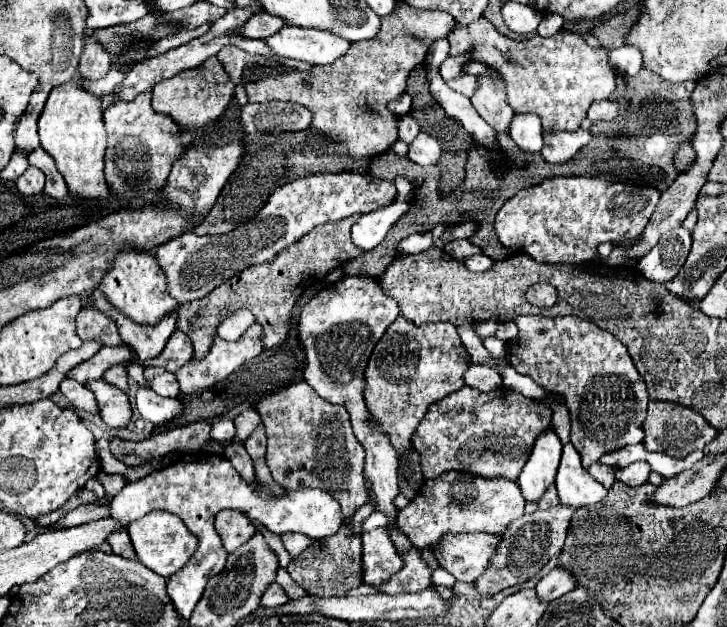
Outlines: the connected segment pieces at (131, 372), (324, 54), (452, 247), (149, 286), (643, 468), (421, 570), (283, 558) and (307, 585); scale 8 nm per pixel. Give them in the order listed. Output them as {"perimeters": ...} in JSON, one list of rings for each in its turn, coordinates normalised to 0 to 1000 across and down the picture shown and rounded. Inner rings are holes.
{"perimeters":[[[[187,577],[179,579],[175,585],[176,601],[186,606],[193,617],[205,619],[201,606],[195,600],[197,590],[198,587],[193,581]]],[[[391,43],[380,56],[363,62],[371,78],[396,94],[413,94],[426,104],[451,104],[481,78],[473,59],[424,43]]],[[[629,381],[623,386],[616,388],[616,391],[611,391],[611,400],[616,404],[622,411],[629,416],[638,416],[646,407],[652,407],[655,404],[662,402],[662,396],[649,389],[642,381]]],[[[171,397],[162,400],[151,432],[146,432],[138,464],[146,467],[149,480],[171,502],[176,502],[182,512],[195,518],[212,518],[226,502],[239,496],[245,490],[242,477],[231,470],[231,455],[226,445],[226,432],[220,432],[220,423],[215,419],[215,407],[209,400],[198,397]]],[[[872,738],[858,748],[847,748],[847,764],[867,777],[880,777],[880,774],[891,770],[891,758],[894,758],[891,738]]],[[[567,869],[564,879],[558,879],[550,887],[556,895],[553,907],[545,917],[539,917],[539,923],[534,930],[528,930],[528,936],[523,933],[520,943],[525,943],[525,946],[572,946],[572,943],[580,943],[594,933],[594,907],[580,892],[580,879],[575,872]]],[[[345,829],[345,833],[351,842],[363,853],[363,858],[366,860],[366,864],[371,874],[381,884],[382,892],[385,892],[385,904],[393,904],[393,901],[396,901],[396,895],[399,895],[399,885],[396,885],[387,856],[369,847],[369,844],[366,844],[366,841],[363,841],[363,837],[355,831]]],[[[476,825],[462,853],[432,863],[393,904],[399,920],[426,949],[473,952],[481,939],[498,933],[498,866],[495,866],[495,853],[484,847],[481,837],[484,837],[484,825]]]]}

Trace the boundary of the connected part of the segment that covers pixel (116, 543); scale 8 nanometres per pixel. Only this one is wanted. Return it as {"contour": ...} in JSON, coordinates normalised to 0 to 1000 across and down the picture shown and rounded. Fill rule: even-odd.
{"contour":[[[160,847],[157,853],[149,856],[149,866],[154,872],[154,879],[160,885],[168,885],[171,892],[187,892],[187,882],[184,882],[184,872],[179,866],[179,856],[173,847]]]}

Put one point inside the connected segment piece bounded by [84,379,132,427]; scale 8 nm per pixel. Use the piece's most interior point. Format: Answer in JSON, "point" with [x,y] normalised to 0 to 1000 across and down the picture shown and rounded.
{"point":[157,649]}

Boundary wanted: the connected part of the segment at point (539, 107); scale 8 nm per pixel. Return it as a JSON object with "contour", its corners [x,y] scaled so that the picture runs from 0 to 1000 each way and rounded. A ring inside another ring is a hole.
{"contour":[[[660,27],[660,30],[655,30],[655,37],[646,37],[646,40],[624,37],[624,43],[613,62],[619,69],[619,91],[646,85],[652,94],[657,94],[663,100],[674,100],[677,107],[682,107],[696,129],[702,171],[710,180],[737,180],[746,190],[748,212],[792,209],[799,201],[802,190],[807,187],[813,164],[818,159],[836,158],[842,145],[847,142],[845,116],[842,116],[839,100],[836,100],[839,78],[812,75],[801,59],[795,59],[792,53],[784,53],[784,49],[768,49],[757,59],[732,56],[732,62],[710,65],[710,62],[702,62],[702,59],[685,53],[682,43],[669,27]]]}

